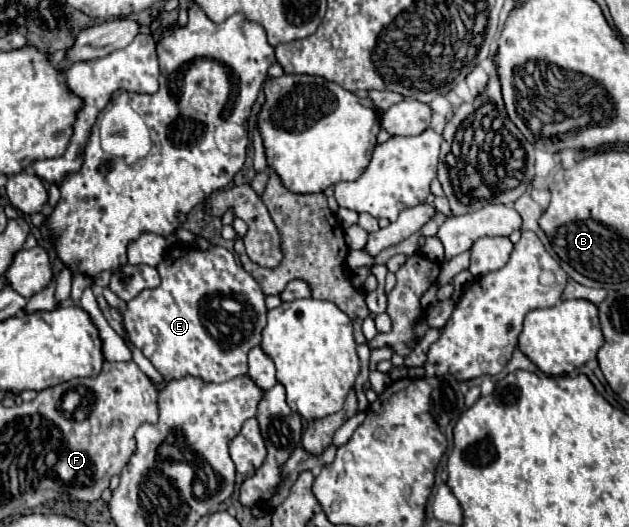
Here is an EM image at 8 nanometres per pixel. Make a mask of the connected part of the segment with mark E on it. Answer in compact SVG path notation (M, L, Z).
M171 247L157 265L161 283L155 289L145 289L127 303L125 329L135 347L153 363L165 379L195 375L205 381L223 383L247 373L247 351L261 343L261 331L267 319L265 295L259 283L235 261L225 247L211 249Z

